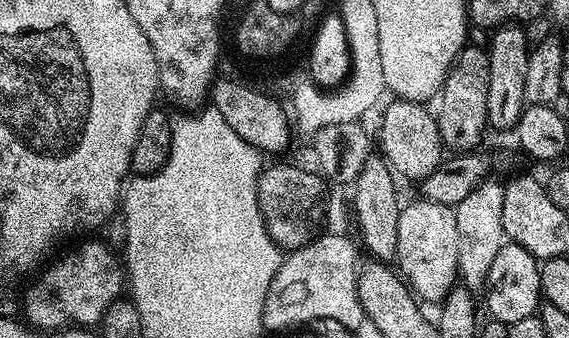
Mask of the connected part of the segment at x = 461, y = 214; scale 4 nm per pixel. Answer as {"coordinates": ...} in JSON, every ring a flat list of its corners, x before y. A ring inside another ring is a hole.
{"coordinates":[[482,181,454,206,458,276,473,291,482,290,488,282,492,258,505,237,502,221,503,191,504,186,500,183]]}

